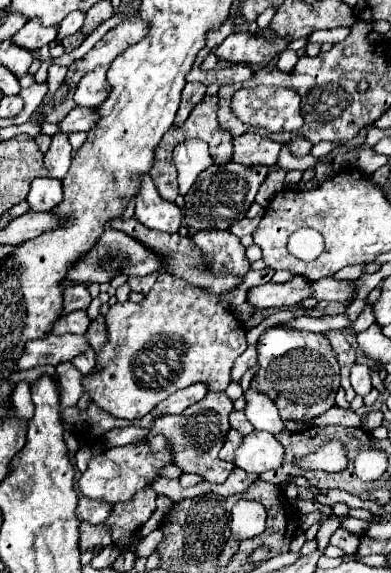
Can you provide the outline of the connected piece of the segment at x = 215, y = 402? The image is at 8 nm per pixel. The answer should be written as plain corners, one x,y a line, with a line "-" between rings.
209,390
201,402
189,406
181,414
159,418
153,424
153,428
149,430
149,436
145,440
153,438
157,434
165,434
165,438
169,438
169,442
173,442
173,458
177,458
175,464
183,472
195,472
195,474
201,474
207,482
223,484
227,480
227,476
231,474
233,464
225,464
225,460
221,460
217,456
217,452
221,450
225,436
231,428
229,420
227,420
231,410
233,410
233,402
229,400
229,396
225,392

